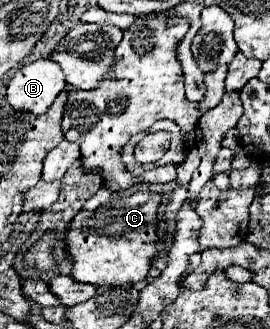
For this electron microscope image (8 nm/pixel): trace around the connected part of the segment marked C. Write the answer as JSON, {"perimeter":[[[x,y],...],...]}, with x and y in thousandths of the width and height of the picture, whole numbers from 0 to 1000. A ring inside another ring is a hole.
{"perimeter":[[[496,584],[474,602],[467,596],[422,596],[407,620],[385,620],[356,632],[348,644],[296,638],[289,657],[259,675],[259,693],[244,705],[244,760],[252,784],[267,790],[259,845],[348,869],[489,869],[541,845],[548,815],[563,802],[563,784],[585,772],[578,760],[578,638],[600,614],[593,590],[556,584]]]}

